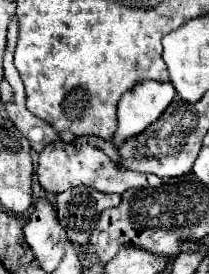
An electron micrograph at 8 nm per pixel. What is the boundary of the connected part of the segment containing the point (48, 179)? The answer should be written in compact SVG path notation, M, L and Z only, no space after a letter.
M54 142L50 146L46 146L40 154L38 154L38 180L42 190L48 196L66 192L74 186L92 186L100 192L118 192L122 194L128 188L148 188L148 186L160 186L162 180L154 174L142 174L142 172L132 172L132 170L124 170L124 168L116 168L116 164L98 148L90 146L90 144L82 144L82 146L68 146L64 142Z

